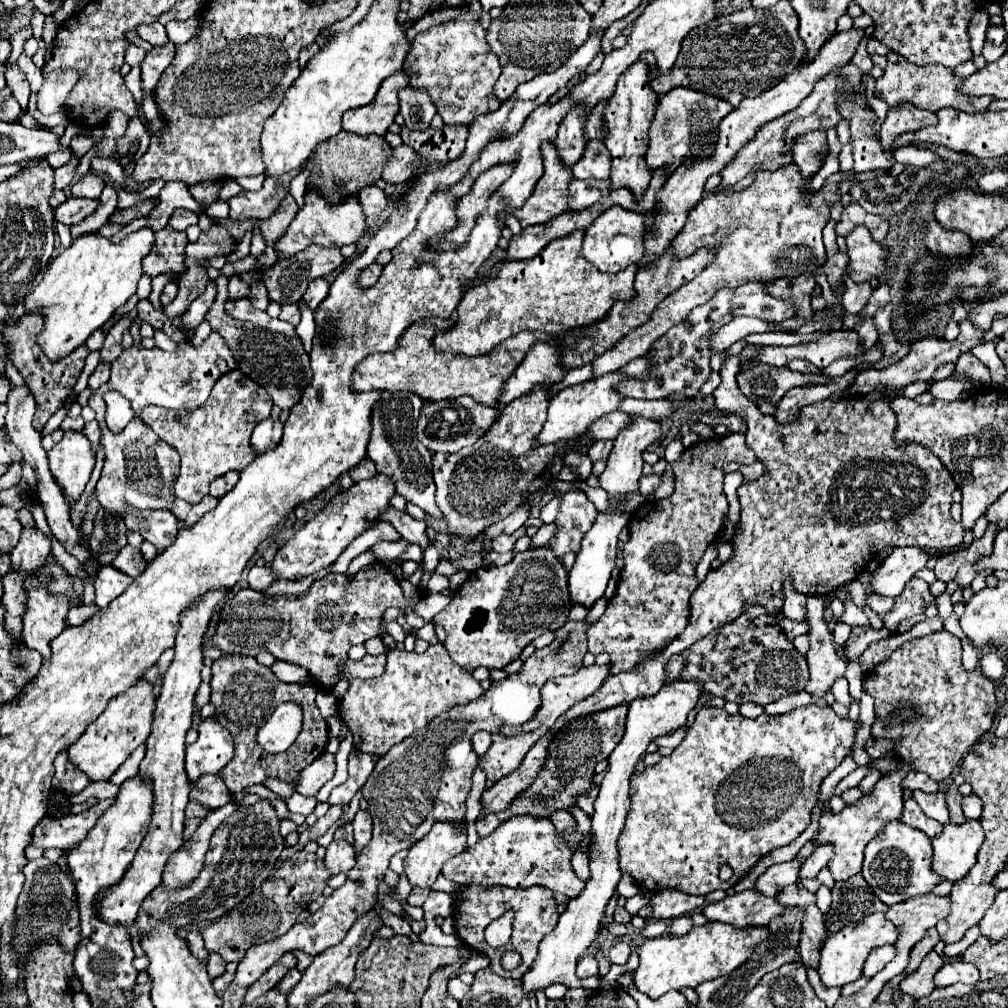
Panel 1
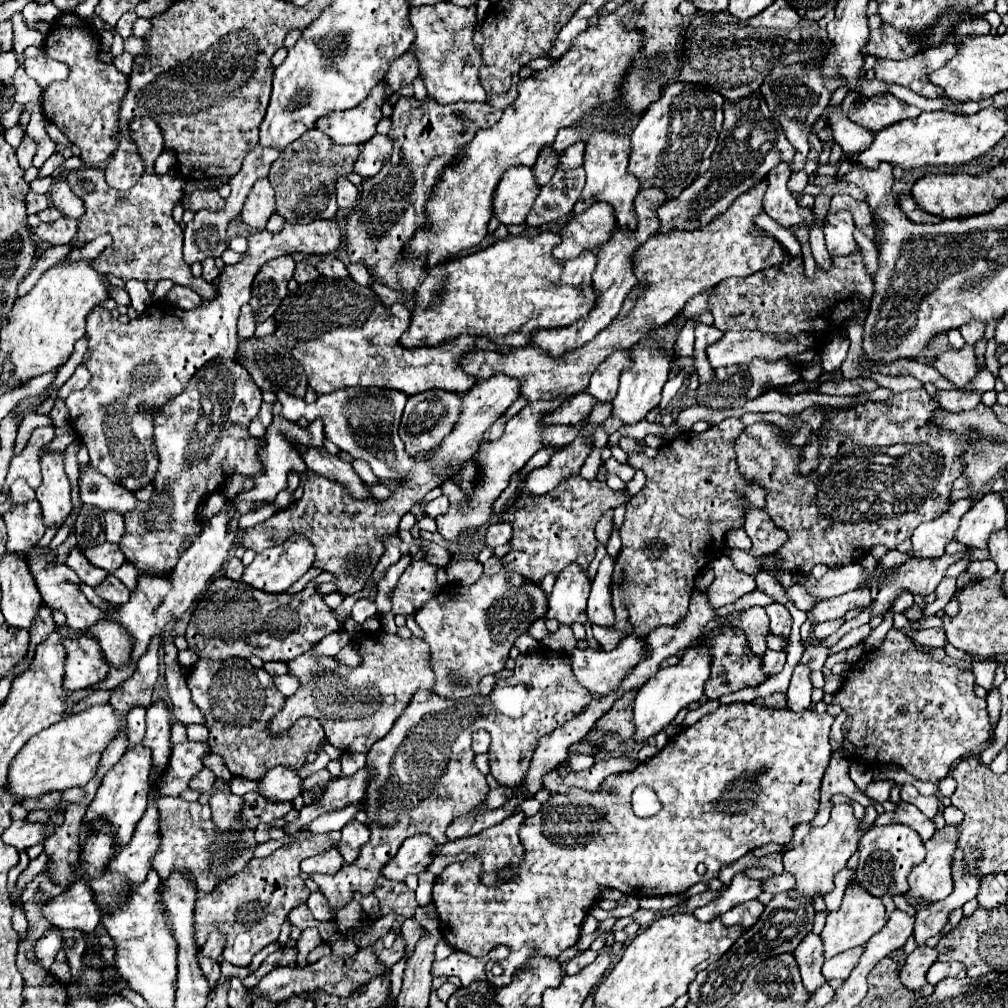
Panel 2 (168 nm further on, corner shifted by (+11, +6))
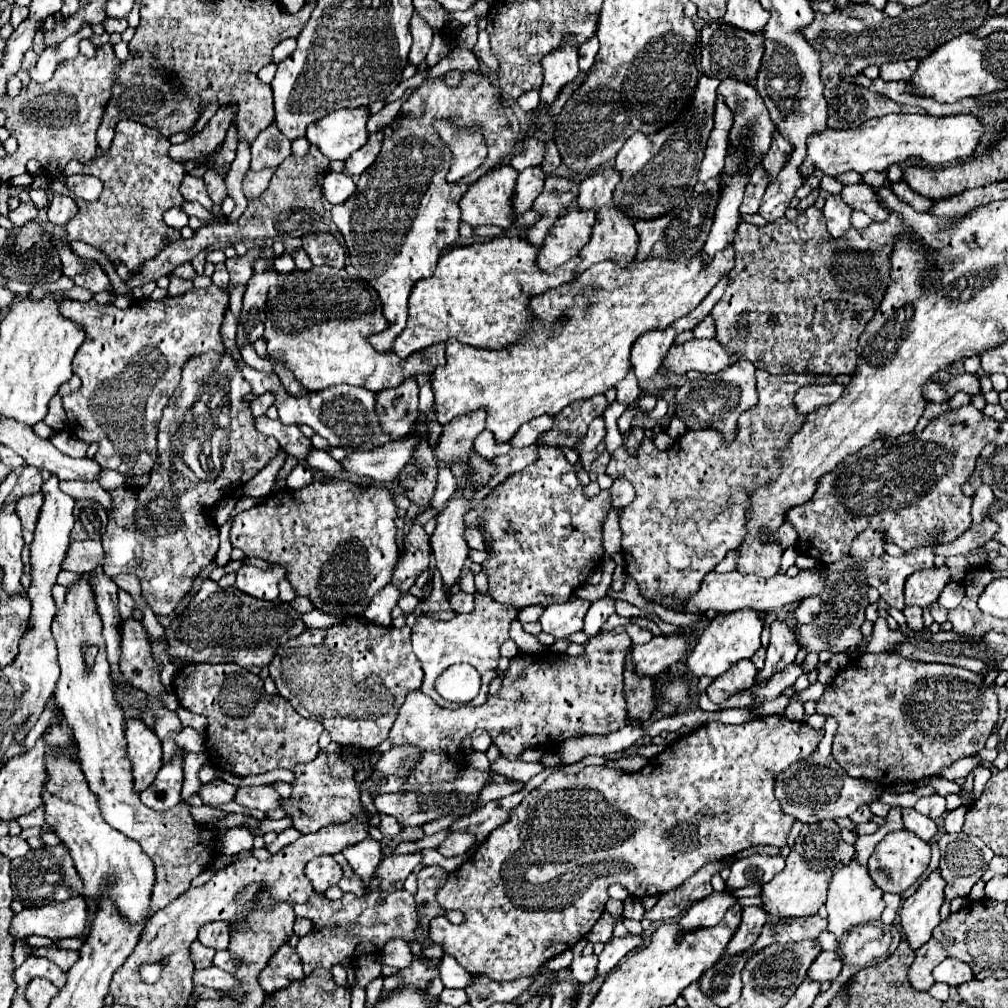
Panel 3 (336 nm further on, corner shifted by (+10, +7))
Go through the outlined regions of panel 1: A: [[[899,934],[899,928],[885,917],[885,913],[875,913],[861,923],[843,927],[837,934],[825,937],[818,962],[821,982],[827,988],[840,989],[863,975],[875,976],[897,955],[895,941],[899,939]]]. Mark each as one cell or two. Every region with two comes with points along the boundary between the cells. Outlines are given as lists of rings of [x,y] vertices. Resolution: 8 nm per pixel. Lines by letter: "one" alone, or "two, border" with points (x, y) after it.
A: two, border (894, 943), (884, 942), (876, 946), (868, 954), (864, 962), (863, 974)

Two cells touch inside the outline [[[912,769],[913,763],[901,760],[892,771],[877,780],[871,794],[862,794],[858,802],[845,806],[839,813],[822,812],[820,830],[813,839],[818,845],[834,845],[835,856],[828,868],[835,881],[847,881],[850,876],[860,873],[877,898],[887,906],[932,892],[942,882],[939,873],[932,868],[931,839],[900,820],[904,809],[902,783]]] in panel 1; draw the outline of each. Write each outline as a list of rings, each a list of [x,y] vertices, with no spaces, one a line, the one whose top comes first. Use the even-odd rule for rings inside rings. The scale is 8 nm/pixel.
[[[901,760],[892,771],[886,772],[877,780],[871,794],[862,794],[863,797],[858,802],[845,806],[839,813],[835,814],[831,810],[822,812],[819,820],[820,830],[813,840],[818,845],[827,843],[834,845],[835,856],[829,861],[828,868],[835,881],[847,881],[850,876],[860,873],[867,844],[882,830],[884,823],[900,819],[904,809],[902,783],[912,769],[913,763]]]
[[[900,819],[884,823],[882,830],[867,844],[860,874],[877,898],[887,906],[932,892],[942,882],[939,873],[932,868],[931,839]]]

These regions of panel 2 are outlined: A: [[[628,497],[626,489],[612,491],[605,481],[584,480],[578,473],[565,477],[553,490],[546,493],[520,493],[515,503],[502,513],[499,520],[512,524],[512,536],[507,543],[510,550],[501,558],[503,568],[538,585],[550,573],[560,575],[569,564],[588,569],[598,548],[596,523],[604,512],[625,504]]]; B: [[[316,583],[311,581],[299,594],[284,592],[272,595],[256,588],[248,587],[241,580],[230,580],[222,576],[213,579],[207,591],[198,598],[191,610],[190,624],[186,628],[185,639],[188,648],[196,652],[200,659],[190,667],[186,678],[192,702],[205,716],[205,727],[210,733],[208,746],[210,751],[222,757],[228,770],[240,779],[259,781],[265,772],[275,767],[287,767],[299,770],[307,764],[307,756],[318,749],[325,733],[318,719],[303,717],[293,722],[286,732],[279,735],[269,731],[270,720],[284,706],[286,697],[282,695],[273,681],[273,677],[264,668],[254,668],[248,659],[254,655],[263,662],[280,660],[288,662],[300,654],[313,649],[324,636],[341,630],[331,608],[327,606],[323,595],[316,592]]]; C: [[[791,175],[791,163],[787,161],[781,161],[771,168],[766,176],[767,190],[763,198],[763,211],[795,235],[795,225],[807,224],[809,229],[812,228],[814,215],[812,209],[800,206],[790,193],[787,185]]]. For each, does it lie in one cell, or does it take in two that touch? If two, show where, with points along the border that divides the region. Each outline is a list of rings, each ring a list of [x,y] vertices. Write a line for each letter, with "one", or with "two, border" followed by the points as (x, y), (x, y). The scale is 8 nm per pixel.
A: one
B: two, border (200, 658), (222, 660), (238, 656), (247, 659)
C: one

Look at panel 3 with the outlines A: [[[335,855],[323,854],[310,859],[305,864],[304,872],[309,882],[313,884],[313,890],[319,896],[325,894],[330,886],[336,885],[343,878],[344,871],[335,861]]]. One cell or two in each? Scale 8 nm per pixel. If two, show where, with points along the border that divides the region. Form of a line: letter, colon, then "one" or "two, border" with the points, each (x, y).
A: one

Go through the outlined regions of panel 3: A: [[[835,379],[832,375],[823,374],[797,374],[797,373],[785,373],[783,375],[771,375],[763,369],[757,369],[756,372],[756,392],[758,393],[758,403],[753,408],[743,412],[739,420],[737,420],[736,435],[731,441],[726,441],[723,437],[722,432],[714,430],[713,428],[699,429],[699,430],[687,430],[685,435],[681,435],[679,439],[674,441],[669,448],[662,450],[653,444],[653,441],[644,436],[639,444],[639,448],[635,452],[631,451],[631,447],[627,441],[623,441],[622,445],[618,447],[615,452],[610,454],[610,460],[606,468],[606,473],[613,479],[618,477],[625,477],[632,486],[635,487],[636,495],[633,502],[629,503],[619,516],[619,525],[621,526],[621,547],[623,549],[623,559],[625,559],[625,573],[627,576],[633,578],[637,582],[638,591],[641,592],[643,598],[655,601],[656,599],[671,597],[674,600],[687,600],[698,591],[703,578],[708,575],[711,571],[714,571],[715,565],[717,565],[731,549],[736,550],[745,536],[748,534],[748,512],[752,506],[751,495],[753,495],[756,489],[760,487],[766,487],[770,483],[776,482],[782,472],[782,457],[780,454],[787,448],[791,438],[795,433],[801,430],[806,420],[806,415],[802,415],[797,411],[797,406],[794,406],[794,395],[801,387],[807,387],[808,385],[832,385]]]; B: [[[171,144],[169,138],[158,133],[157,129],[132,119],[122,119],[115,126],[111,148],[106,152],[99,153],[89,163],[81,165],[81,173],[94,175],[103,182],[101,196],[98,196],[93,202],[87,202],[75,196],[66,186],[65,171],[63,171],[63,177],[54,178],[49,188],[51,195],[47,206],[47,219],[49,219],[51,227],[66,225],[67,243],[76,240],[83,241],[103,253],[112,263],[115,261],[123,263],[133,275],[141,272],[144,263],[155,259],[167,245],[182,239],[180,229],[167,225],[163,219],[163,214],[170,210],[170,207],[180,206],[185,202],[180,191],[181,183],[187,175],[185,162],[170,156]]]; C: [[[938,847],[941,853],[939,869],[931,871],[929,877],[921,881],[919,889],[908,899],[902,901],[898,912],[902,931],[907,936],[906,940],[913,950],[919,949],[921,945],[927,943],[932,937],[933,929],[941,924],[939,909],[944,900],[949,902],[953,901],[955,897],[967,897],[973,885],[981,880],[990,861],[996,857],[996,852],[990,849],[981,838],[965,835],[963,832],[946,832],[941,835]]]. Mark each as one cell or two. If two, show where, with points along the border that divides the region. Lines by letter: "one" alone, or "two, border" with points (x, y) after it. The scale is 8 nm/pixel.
A: one
B: two, border (51, 193), (67, 194), (77, 205), (77, 211), (66, 224)
C: two, border (938, 869), (945, 882), (943, 890), (944, 899)

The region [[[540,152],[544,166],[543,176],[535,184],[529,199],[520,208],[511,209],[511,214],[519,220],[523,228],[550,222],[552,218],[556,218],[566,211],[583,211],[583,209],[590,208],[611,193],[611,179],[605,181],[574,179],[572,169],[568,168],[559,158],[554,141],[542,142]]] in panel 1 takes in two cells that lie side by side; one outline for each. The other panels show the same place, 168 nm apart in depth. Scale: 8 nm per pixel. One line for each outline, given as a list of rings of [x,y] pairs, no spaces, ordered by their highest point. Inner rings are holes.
[[[544,141],[540,148],[544,174],[535,184],[529,199],[520,208],[511,209],[511,214],[519,220],[523,228],[550,222],[552,218],[566,213],[570,207],[570,183],[574,181],[572,169],[568,168],[563,160],[559,158],[554,141]]]
[[[596,179],[578,180],[570,183],[570,207],[568,211],[583,211],[611,193],[611,179],[596,181]]]

